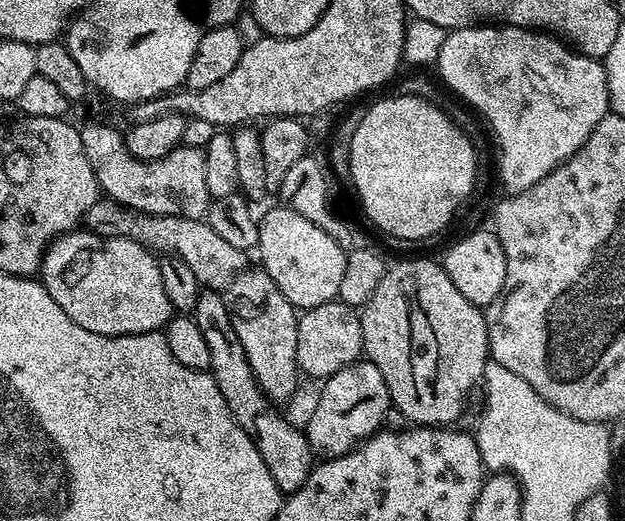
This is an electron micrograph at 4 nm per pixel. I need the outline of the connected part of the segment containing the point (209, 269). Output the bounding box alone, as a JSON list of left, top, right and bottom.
[85,199,248,291]

